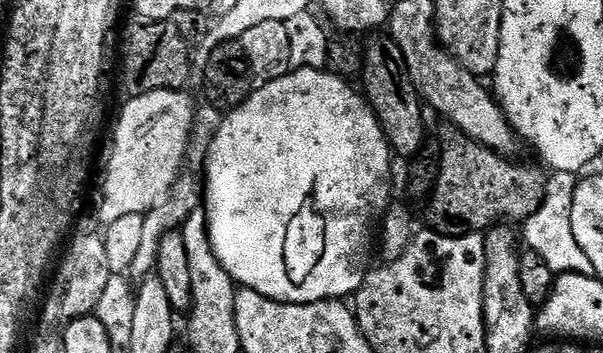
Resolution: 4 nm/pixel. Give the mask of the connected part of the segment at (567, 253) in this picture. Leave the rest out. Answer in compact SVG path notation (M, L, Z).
M568 171L552 172L546 179L544 184L544 195L541 198L540 206L537 211L528 217L523 223L524 236L522 232L522 240L527 245L525 247L535 253L536 256L542 258L546 262L546 266L554 274L563 274L565 272L575 272L581 269L582 265L587 263L585 252L578 246L573 236L572 223L570 222L570 210L573 208L573 196L576 189L578 178L575 173Z

